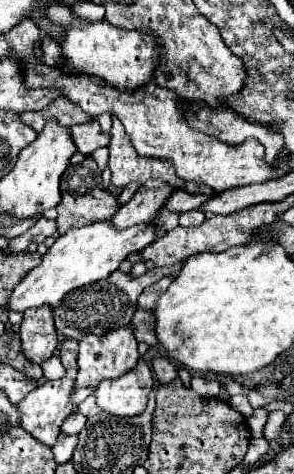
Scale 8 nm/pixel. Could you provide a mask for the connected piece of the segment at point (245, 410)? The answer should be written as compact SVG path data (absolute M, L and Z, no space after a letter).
M234 395L234 397L230 397L230 405L238 411L238 413L242 413L246 419L254 413L254 409L250 407L250 403L248 403L248 397L246 395Z

